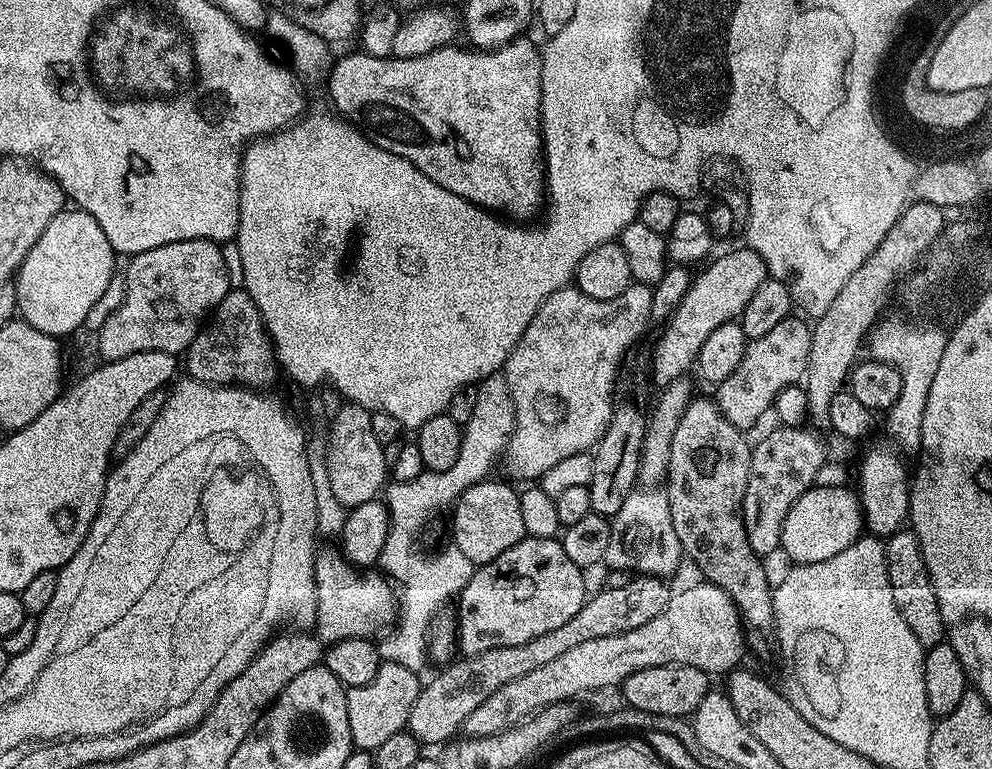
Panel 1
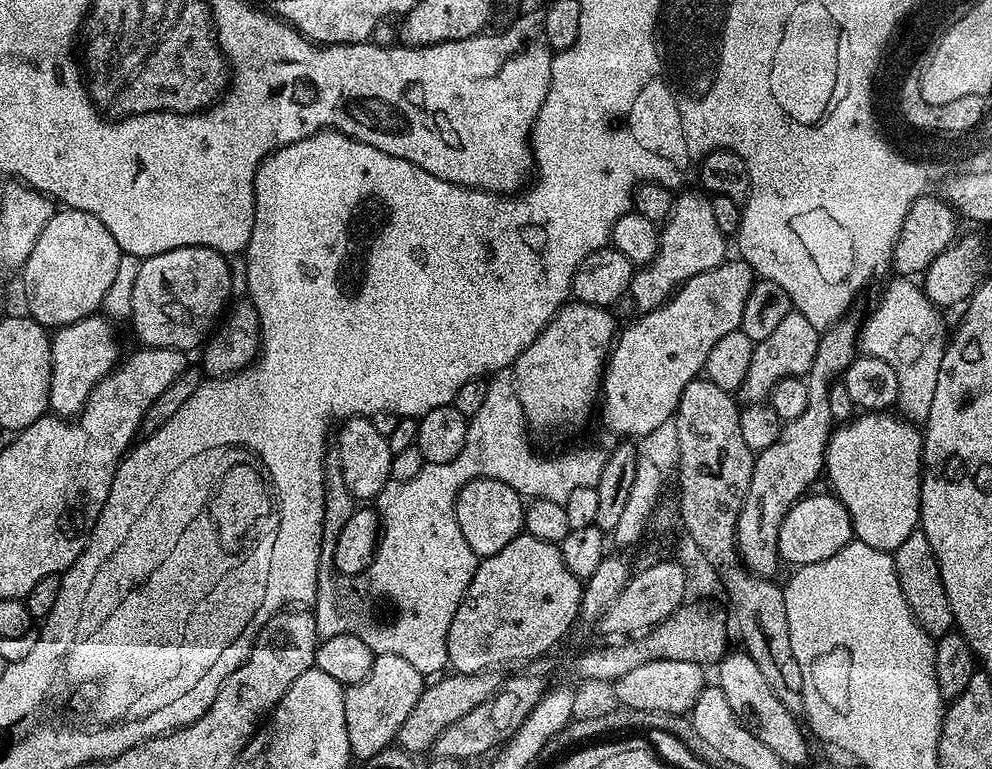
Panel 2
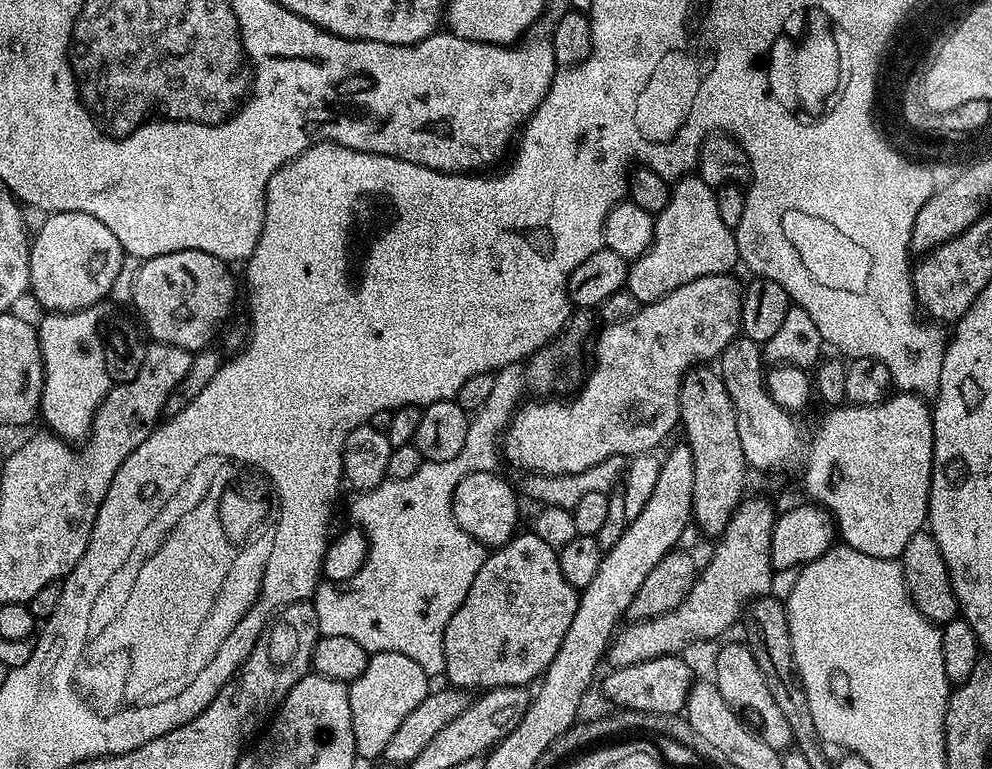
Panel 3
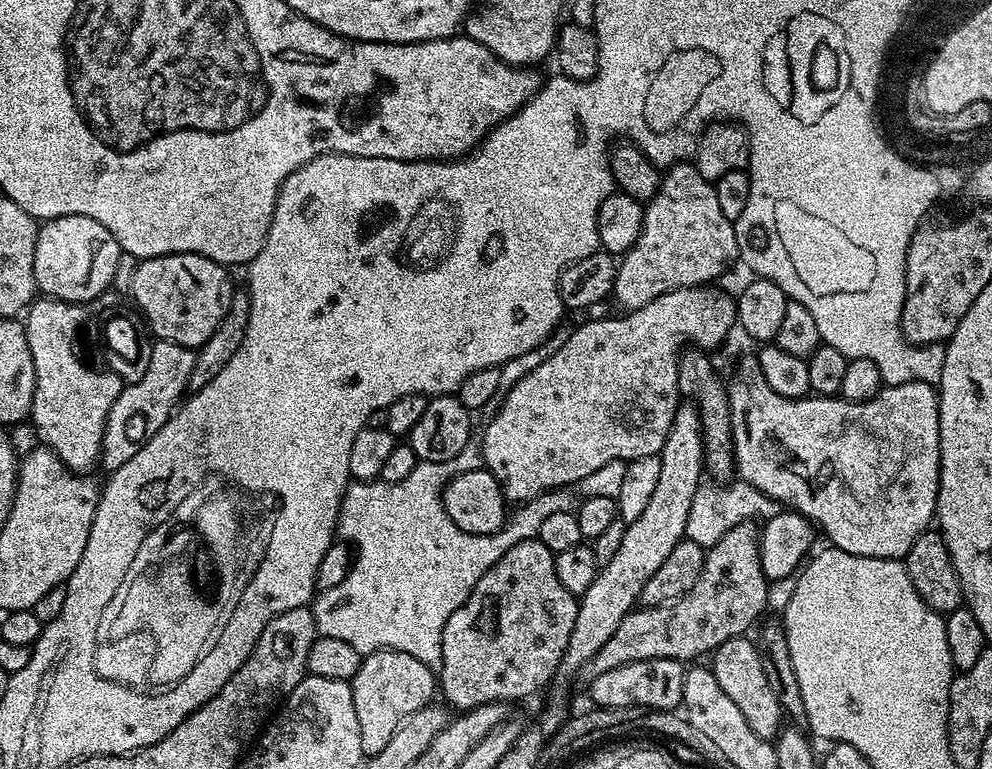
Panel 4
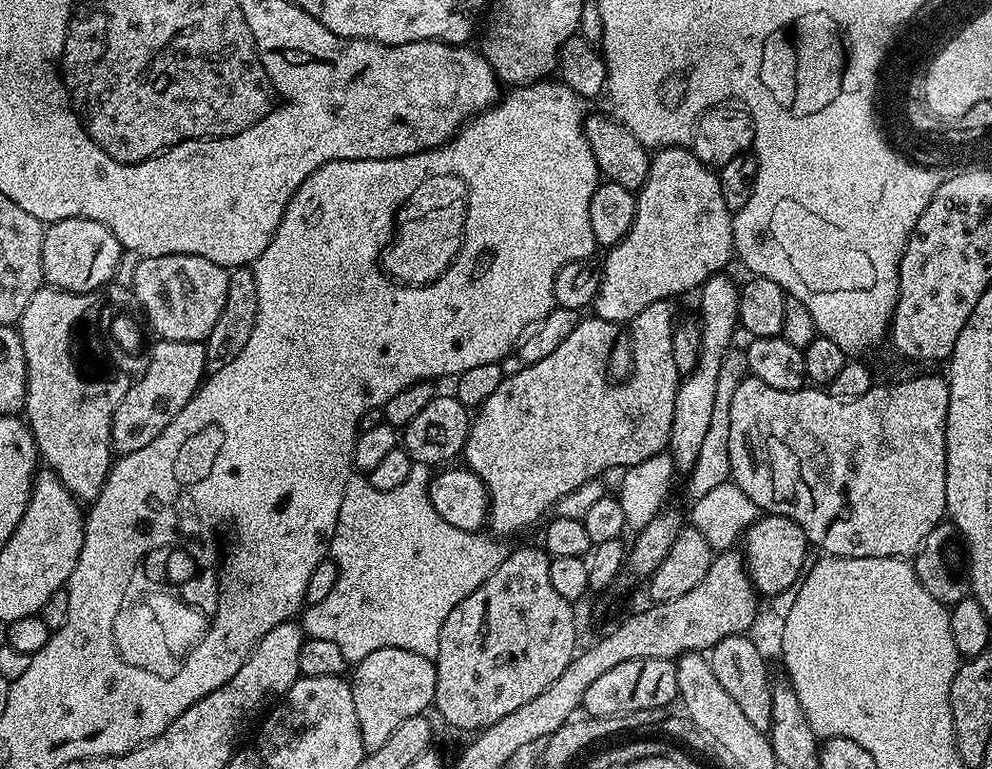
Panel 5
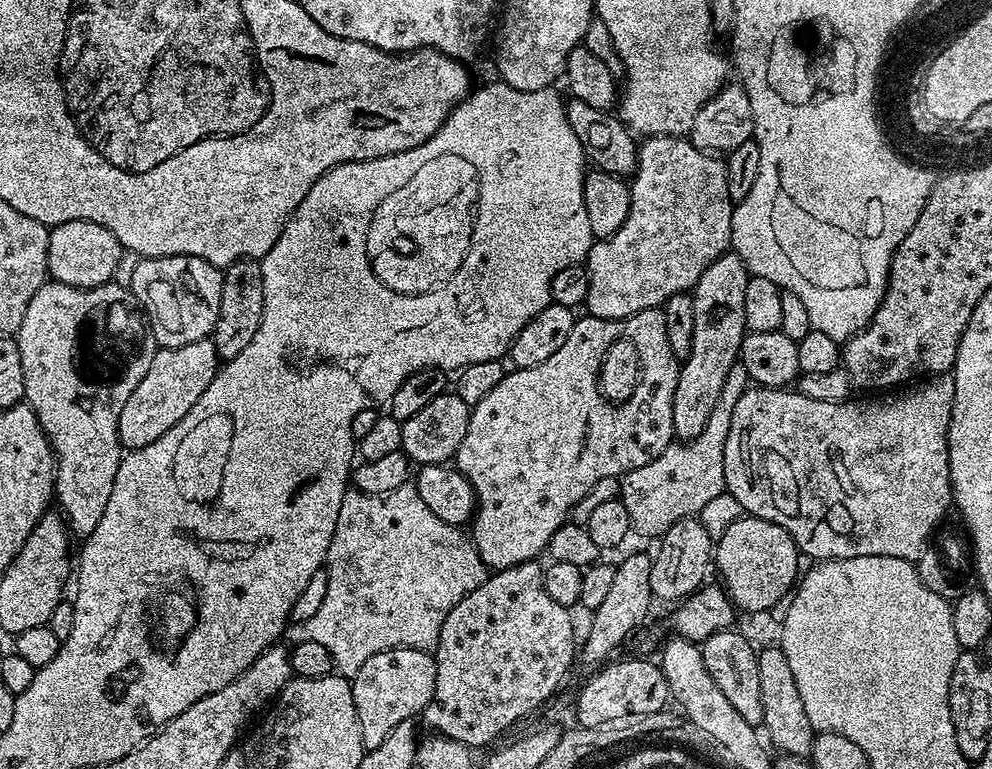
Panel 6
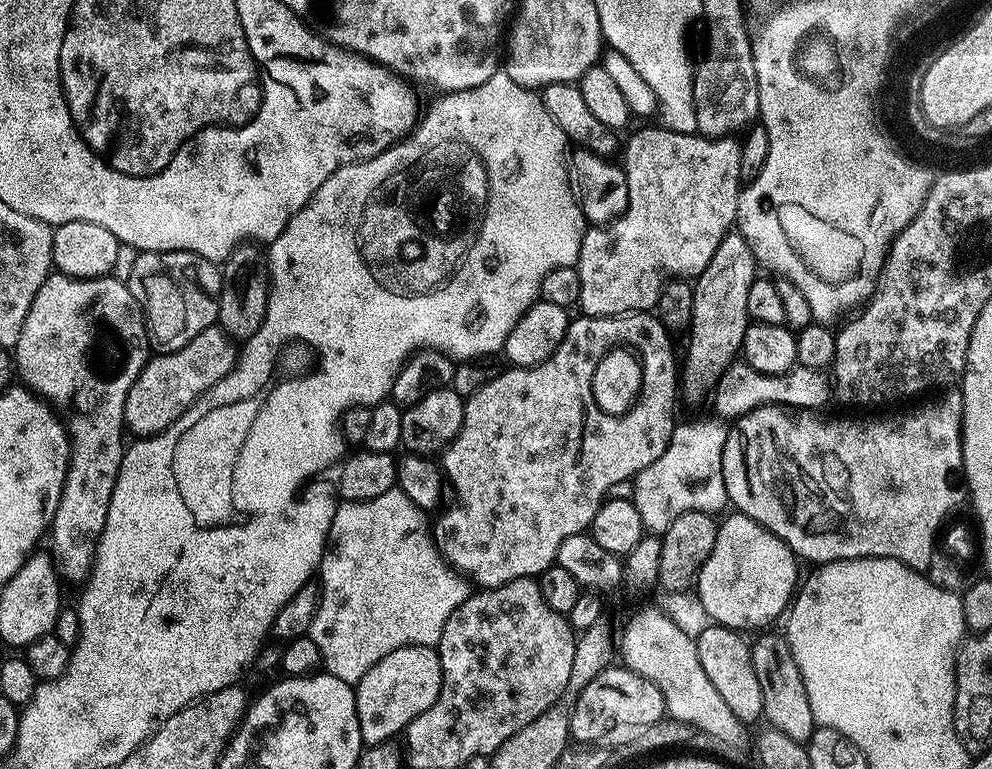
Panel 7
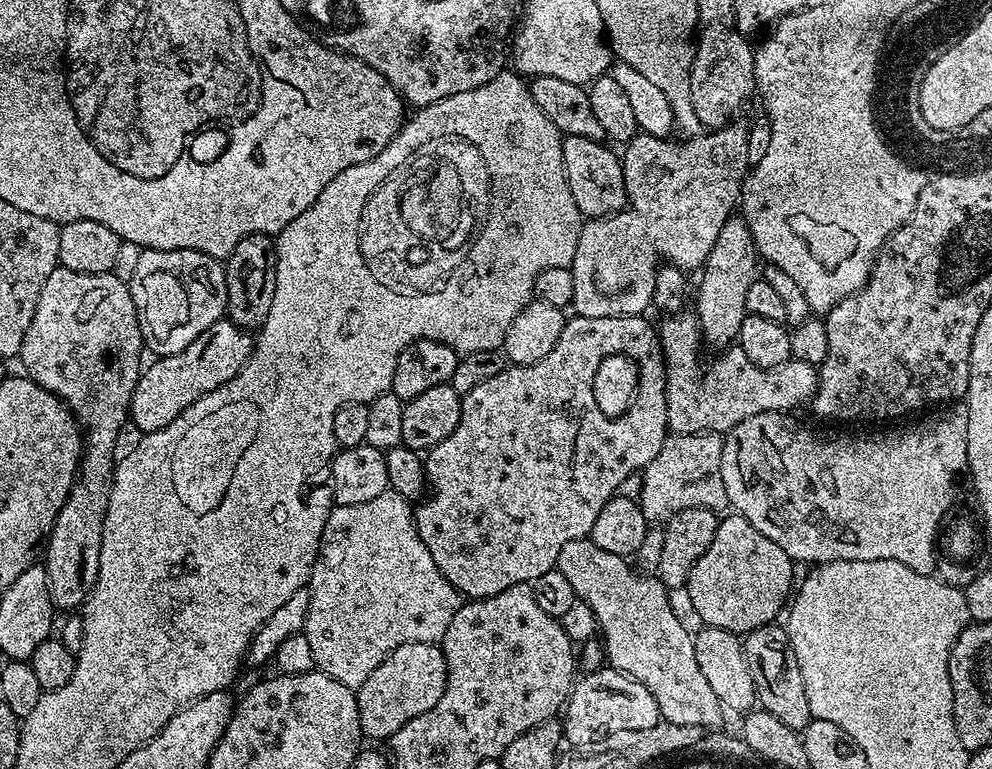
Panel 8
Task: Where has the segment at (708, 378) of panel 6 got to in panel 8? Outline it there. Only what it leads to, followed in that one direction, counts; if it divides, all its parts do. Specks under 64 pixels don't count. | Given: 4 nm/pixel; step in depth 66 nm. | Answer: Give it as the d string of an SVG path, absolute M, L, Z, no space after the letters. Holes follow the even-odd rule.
M733 214L722 226L714 242L714 250L706 258L699 273L700 285L694 288L694 315L700 326L700 335L705 345L713 344L716 350L723 350L739 337L740 327L746 315L746 294L750 282L758 278L758 253L756 243L748 229L743 215Z

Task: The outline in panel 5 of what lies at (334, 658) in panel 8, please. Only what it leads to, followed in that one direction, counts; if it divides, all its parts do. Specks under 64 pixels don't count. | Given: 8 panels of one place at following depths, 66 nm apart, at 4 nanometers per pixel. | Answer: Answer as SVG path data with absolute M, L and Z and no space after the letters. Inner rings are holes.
M413 463L410 470L410 478L406 478L406 482L402 482L402 486L394 486L394 490L379 492L360 474L354 474L348 479L348 485L342 498L342 510L338 510L338 522L330 545L331 559L336 561L336 567L340 569L340 573L334 582L334 590L330 590L330 594L326 594L326 598L322 598L322 602L308 604L303 609L302 617L304 616L304 620L302 619L302 627L309 637L326 638L326 642L337 644L342 650L342 654L346 654L349 662L358 662L362 658L366 658L366 654L370 654L379 648L414 650L418 654L425 656L426 659L435 661L438 654L438 638L442 634L442 626L446 622L450 610L454 610L454 606L461 604L475 588L482 586L482 582L486 582L486 578L490 578L490 574L496 569L497 557L472 556L473 533L450 526L450 522L446 522L438 514L438 510L434 510L434 506L428 497L429 479L429 465L417 463Z

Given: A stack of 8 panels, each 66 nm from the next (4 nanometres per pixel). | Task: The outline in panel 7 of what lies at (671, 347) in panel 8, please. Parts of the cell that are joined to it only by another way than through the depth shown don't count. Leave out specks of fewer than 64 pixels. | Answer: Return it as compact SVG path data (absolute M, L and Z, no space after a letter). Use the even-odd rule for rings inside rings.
M737 362L730 365L724 372L724 376L716 385L714 401L715 410L721 417L735 418L744 416L754 408L760 408L763 404L778 404L788 408L810 408L824 410L831 400L834 400L834 384L827 371L818 368L792 368L781 376L767 376L758 374L748 364Z

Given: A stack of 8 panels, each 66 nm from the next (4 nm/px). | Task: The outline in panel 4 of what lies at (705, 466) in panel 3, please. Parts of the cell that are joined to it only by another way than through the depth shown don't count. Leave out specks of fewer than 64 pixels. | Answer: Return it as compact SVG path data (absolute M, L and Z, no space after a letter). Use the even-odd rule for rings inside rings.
M688 346L681 351L677 361L678 386L680 396L695 403L702 418L702 434L704 435L704 463L709 477L724 482L733 475L734 457L732 454L732 419L728 405L728 390L725 381L720 381L716 368L707 351L703 348Z

